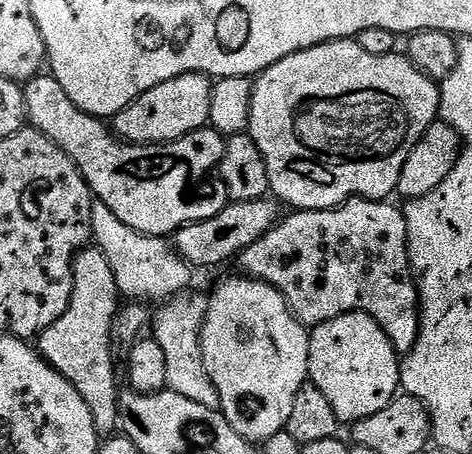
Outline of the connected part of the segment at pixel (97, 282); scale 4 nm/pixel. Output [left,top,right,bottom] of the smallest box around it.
[38,245,122,437]

